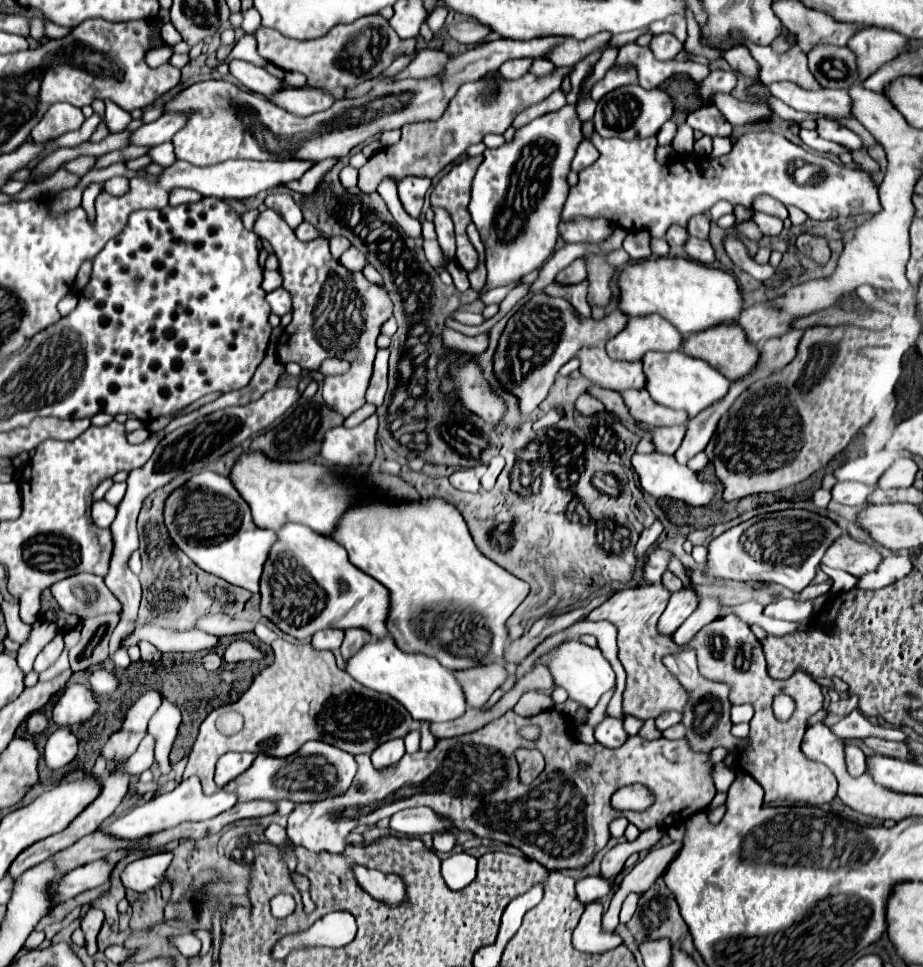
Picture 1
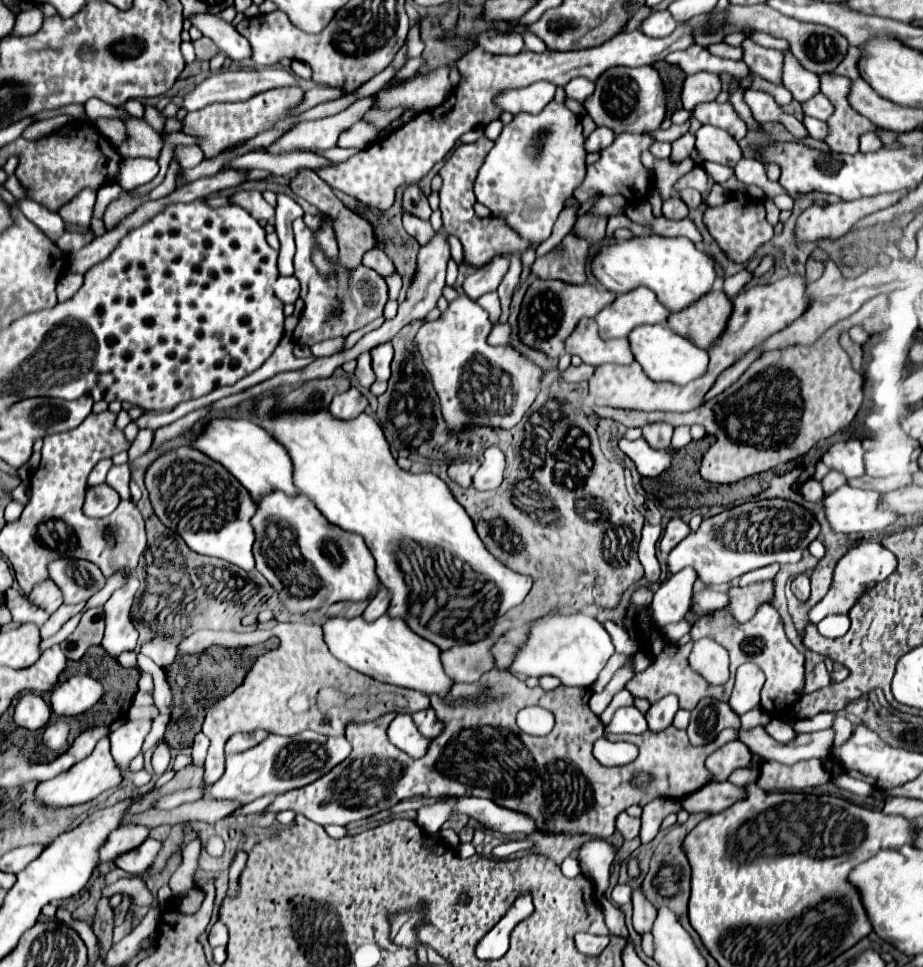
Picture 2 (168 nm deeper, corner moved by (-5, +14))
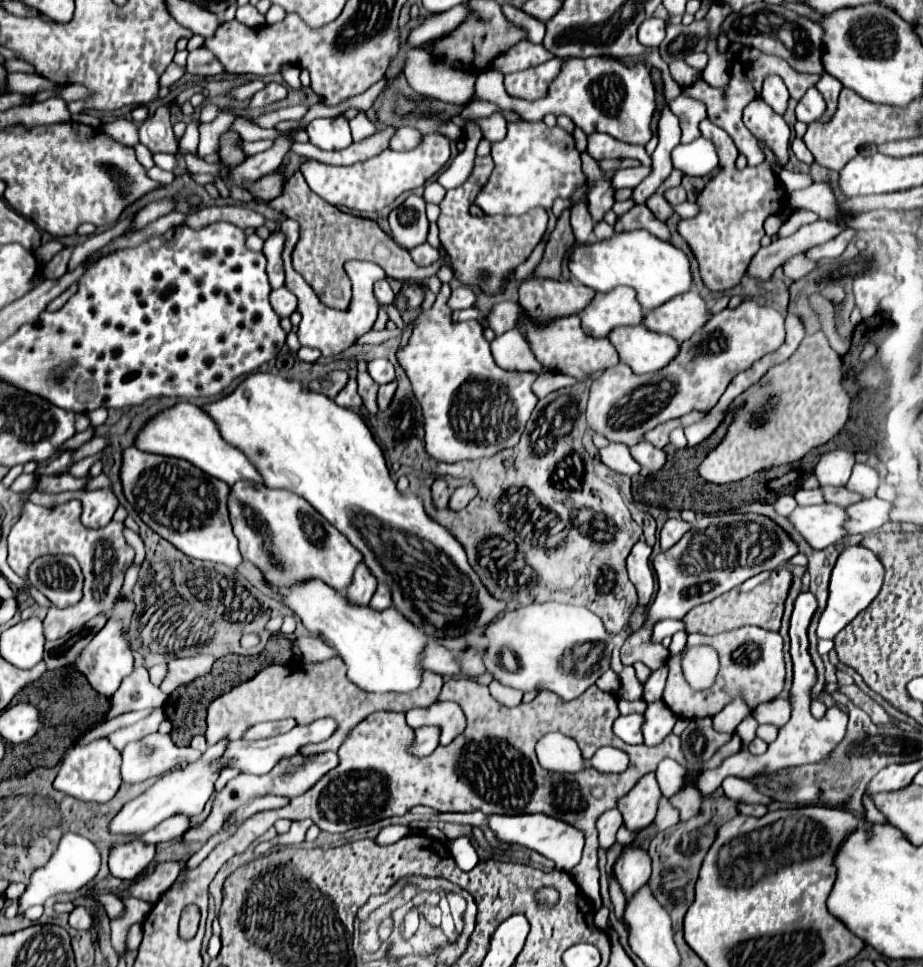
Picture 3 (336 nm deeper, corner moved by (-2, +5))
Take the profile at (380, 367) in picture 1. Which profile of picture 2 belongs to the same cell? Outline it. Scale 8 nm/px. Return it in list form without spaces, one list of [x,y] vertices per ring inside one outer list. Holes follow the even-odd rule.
[[[385,342],[385,344],[379,344],[371,350],[371,358],[373,358],[373,372],[377,376],[377,380],[385,382],[389,380],[389,364],[391,364],[391,358],[393,358],[393,346],[391,342]]]

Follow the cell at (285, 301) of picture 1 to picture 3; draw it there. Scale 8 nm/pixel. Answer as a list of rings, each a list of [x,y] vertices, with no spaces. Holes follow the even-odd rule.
[[[286,287],[274,289],[270,293],[270,303],[272,303],[272,307],[280,319],[290,317],[296,311],[296,295],[290,293]]]

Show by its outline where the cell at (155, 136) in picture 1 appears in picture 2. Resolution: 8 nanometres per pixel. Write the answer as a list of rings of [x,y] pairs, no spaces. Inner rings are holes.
[[[263,68],[263,70],[239,70],[239,72],[221,72],[213,74],[207,80],[203,80],[199,86],[189,90],[183,96],[181,108],[187,112],[201,110],[203,106],[209,106],[213,102],[239,102],[239,100],[249,100],[253,94],[273,90],[273,88],[285,88],[285,86],[299,86],[299,78],[289,72],[287,68]]]

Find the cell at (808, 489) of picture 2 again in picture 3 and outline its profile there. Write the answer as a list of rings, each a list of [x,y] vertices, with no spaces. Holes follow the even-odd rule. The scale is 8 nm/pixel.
[[[782,495],[782,497],[778,497],[778,499],[772,503],[772,507],[774,507],[774,511],[776,511],[778,515],[790,515],[790,513],[794,511],[796,503],[794,503],[794,497],[792,497],[792,495]]]

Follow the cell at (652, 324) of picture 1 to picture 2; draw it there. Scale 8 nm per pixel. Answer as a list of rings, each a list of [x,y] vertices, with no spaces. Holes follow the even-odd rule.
[[[631,290],[629,294],[617,296],[613,306],[607,306],[597,314],[601,338],[627,338],[631,330],[643,324],[667,324],[669,310],[657,300],[651,290]]]

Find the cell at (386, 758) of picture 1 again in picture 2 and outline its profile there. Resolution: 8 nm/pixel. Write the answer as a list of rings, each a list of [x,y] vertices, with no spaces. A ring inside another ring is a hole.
[[[395,716],[395,720],[387,728],[387,736],[389,736],[391,744],[395,744],[397,748],[405,750],[407,754],[411,754],[415,758],[425,754],[425,746],[429,746],[429,742],[431,742],[429,738],[423,738],[417,732],[411,716]]]

